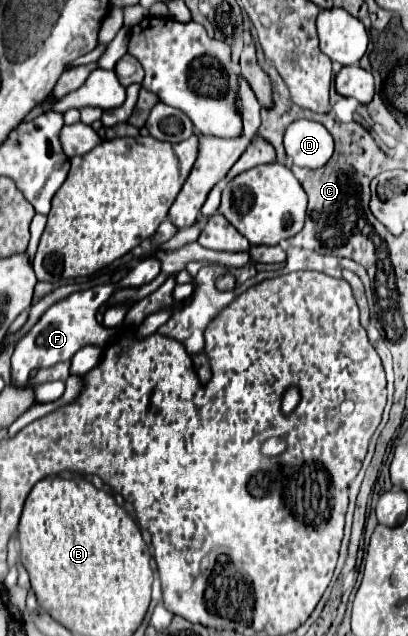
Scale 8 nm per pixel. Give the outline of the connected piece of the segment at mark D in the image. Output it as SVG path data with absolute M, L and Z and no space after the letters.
M299 119L285 131L285 151L293 165L319 169L333 155L333 139L321 123Z

